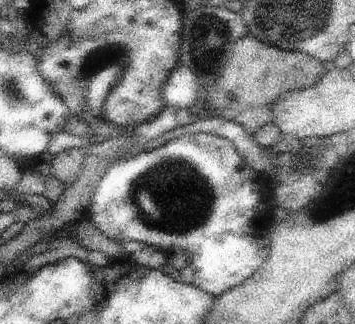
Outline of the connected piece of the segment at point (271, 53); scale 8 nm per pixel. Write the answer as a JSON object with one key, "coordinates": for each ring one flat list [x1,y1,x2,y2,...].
{"coordinates":[[248,34,234,44,233,52,231,52,228,63,223,69,223,74,215,83,215,88,209,96,210,105,214,108,214,116,238,122,248,130,250,135,254,136,259,128,274,120,273,109,284,92,315,86,325,76,327,71,324,62,310,54,301,51,278,49]]}

